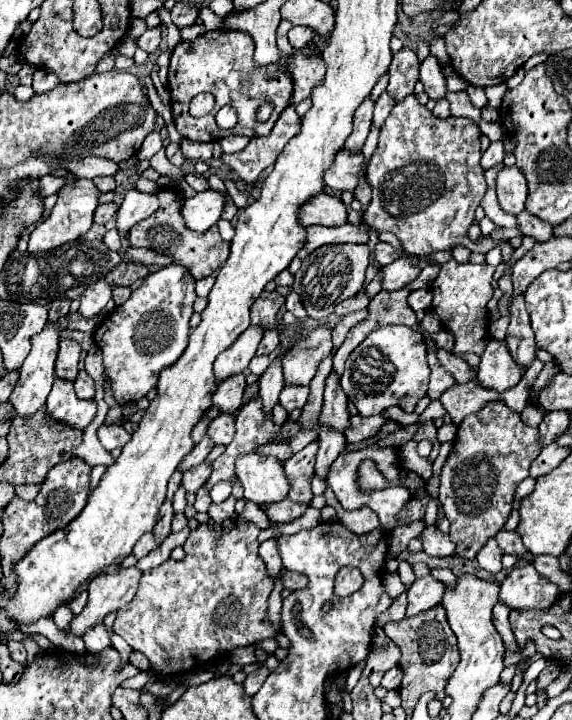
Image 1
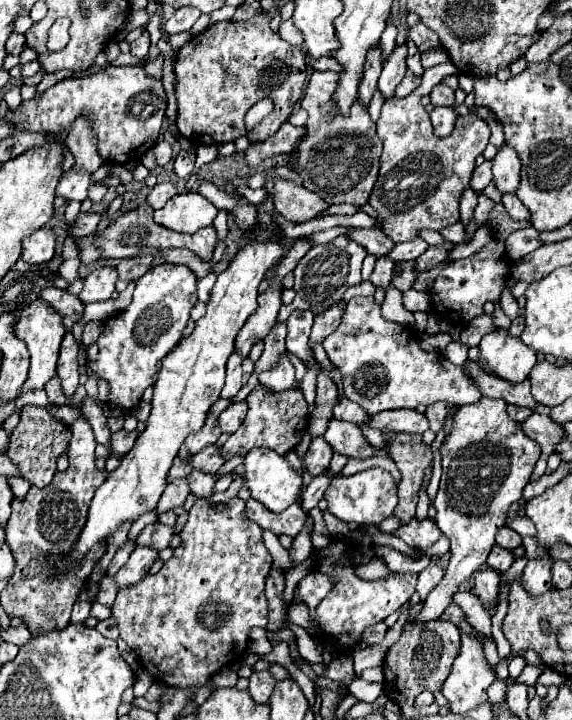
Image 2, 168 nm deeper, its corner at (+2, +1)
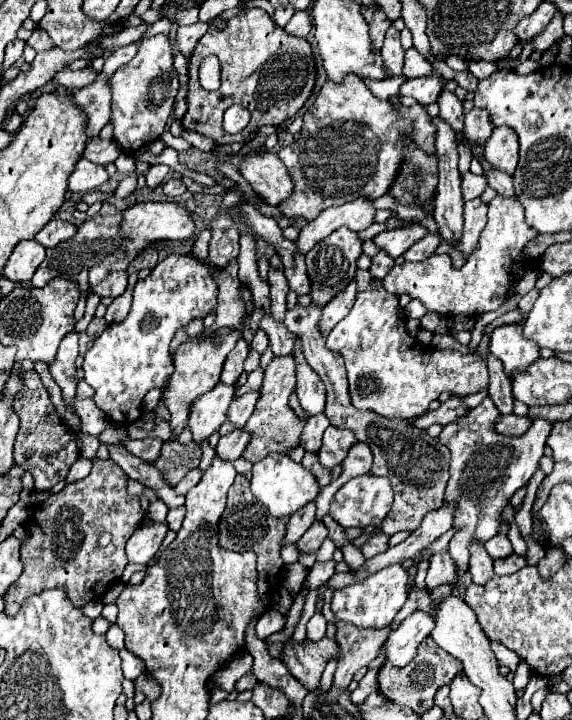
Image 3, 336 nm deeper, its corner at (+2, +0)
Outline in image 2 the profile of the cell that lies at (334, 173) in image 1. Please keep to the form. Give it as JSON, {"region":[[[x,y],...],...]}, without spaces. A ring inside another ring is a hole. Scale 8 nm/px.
{"region":[[[314,71],[304,89],[300,105],[308,111],[308,137],[300,145],[298,167],[296,171],[304,179],[304,187],[316,191],[324,201],[332,203],[352,203],[362,207],[376,183],[382,143],[376,135],[376,125],[370,119],[368,111],[354,101],[350,117],[336,113],[332,103],[332,93],[336,89],[338,73],[334,71]]]}

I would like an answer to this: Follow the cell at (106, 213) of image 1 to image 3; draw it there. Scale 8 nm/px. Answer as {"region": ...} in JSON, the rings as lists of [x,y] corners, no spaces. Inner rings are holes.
{"region":[[[52,218],[34,238],[44,246],[44,248],[52,248],[56,244],[60,244],[62,240],[68,240],[76,234],[76,224],[64,222],[60,218]]]}

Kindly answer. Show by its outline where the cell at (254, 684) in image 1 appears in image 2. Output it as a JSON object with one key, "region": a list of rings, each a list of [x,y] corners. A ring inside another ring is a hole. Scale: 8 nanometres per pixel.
{"region":[[[254,671],[250,677],[250,687],[248,687],[250,697],[256,703],[268,703],[274,683],[276,683],[276,679],[270,675],[270,671]]]}

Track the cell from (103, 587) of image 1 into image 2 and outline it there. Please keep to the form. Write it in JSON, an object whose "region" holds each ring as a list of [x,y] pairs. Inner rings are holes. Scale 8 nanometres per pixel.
{"region":[[[136,547],[128,559],[128,563],[114,575],[116,585],[122,587],[130,587],[136,585],[138,581],[142,581],[148,575],[148,569],[152,567],[154,559],[158,557],[158,553],[150,547]]]}

